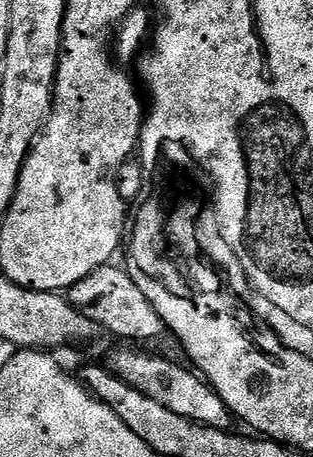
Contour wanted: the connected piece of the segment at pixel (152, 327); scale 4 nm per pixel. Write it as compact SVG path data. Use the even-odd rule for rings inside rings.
M115 264L97 268L85 280L73 284L69 291L69 300L89 320L99 326L100 331L116 334L119 338L128 338L131 342L151 342L165 334L161 316L155 302L141 288L137 288L134 278L126 269L118 270Z

